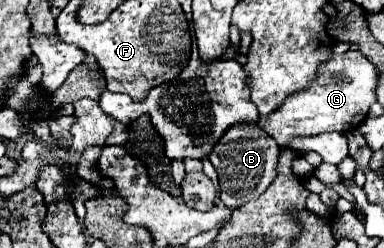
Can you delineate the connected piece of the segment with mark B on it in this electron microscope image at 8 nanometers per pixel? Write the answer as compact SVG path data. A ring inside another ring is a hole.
M229 130L223 134L223 138L215 144L213 152L207 158L211 160L211 164L217 170L221 200L229 210L235 210L237 206L243 206L245 202L263 194L263 190L275 178L279 152L281 152L281 148L267 134L261 134L257 138L243 136L243 138L237 138L237 140L229 140Z

